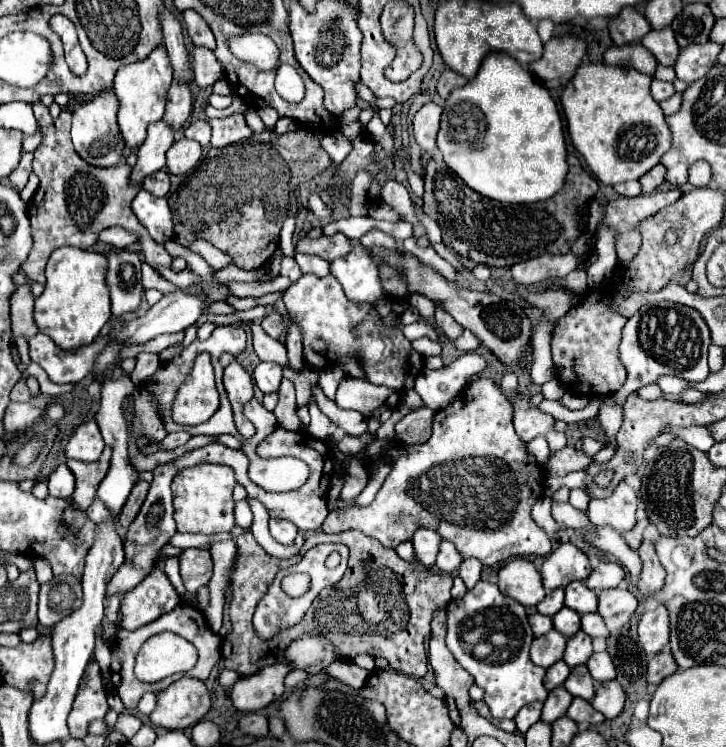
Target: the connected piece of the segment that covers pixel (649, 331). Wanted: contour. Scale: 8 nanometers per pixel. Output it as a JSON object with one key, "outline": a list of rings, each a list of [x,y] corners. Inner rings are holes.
{"outline":[[[654,302],[642,306],[622,328],[618,358],[628,372],[624,386],[612,396],[616,402],[626,402],[626,396],[634,390],[658,382],[660,376],[680,376],[690,382],[702,382],[708,378],[708,346],[710,330],[694,308],[676,302]]]}

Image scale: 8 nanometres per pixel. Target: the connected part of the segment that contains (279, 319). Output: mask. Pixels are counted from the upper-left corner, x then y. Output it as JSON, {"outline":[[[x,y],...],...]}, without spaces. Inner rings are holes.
{"outline":[[[272,310],[270,314],[264,316],[262,328],[264,328],[264,332],[266,332],[270,338],[278,340],[278,338],[282,338],[282,336],[286,334],[286,320],[284,320],[284,316],[282,316],[278,310]]]}

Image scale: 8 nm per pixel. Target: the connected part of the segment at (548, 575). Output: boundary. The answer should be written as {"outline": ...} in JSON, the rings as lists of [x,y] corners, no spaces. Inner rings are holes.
{"outline":[[[560,544],[554,552],[544,558],[544,564],[540,568],[544,588],[548,590],[564,588],[574,580],[584,582],[590,572],[592,566],[588,562],[588,556],[580,552],[574,544]]]}

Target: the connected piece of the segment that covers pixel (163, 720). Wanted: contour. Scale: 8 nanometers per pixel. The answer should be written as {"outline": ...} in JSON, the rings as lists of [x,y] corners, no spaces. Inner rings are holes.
{"outline":[[[182,678],[170,684],[164,692],[158,692],[158,706],[150,714],[154,726],[168,730],[184,730],[200,722],[210,710],[210,692],[204,682],[194,678]]]}

